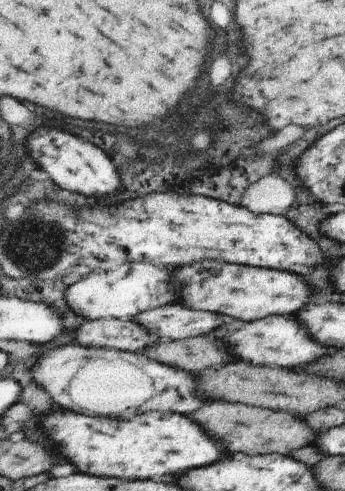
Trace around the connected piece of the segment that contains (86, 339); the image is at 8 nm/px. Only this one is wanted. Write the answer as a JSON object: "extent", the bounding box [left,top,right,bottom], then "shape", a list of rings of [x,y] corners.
{"extent":[73,319,155,352],"shape":[[[100,319],[83,322],[74,329],[73,342],[86,348],[115,348],[141,352],[155,337],[133,319]]]}

